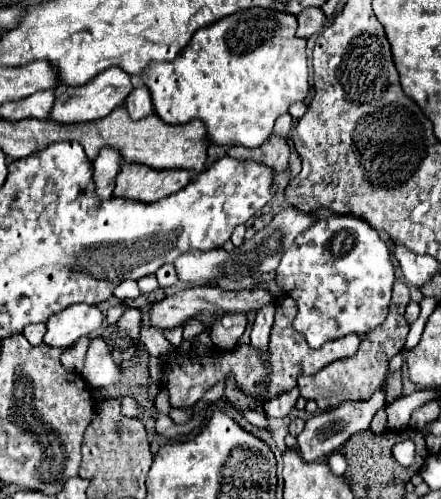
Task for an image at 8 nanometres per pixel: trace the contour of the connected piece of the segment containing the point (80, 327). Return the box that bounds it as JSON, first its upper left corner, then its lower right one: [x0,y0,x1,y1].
[44,305,102,349]

